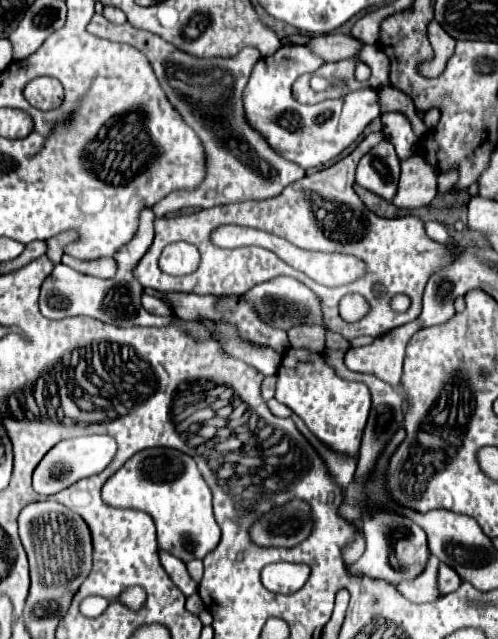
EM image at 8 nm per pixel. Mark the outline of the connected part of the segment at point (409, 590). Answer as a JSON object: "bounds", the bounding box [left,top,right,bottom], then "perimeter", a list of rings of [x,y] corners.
{"bounds":[395,555,441,603],"perimeter":[[[429,555],[425,569],[411,581],[395,583],[395,589],[411,603],[435,601],[441,595],[437,591],[437,567],[439,567],[439,559],[435,555]]]}

